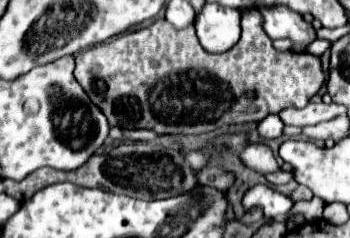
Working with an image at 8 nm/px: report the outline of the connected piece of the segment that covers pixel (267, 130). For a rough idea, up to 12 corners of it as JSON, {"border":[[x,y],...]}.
{"border":[[266,116],[258,124],[265,139],[280,138],[284,123],[280,116]]}

